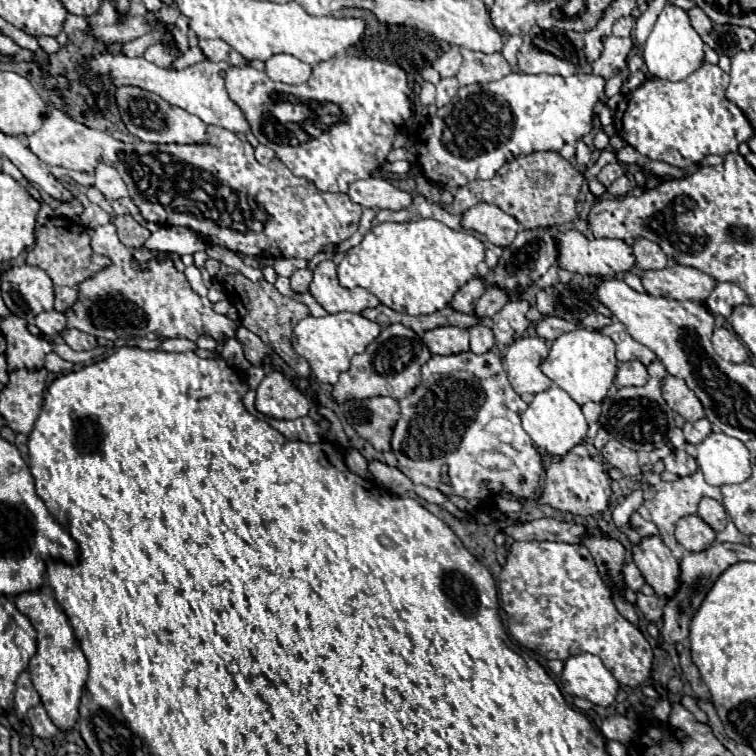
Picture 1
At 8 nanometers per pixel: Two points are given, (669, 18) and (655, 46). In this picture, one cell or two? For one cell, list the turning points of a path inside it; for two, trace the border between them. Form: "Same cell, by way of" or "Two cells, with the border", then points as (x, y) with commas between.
Same cell, by way of (662, 31)

